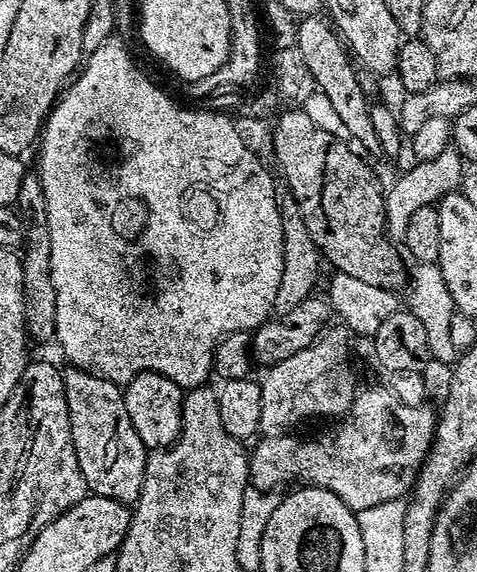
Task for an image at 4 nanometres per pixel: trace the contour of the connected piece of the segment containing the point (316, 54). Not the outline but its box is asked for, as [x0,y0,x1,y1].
[298,16,377,147]

